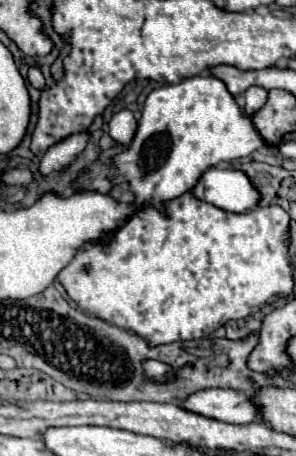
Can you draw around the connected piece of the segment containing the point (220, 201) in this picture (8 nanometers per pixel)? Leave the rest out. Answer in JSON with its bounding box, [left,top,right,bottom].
[191,168,259,214]

